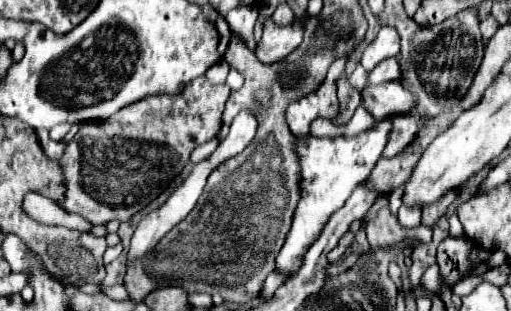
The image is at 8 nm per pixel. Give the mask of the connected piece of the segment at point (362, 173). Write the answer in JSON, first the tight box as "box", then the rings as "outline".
{"box":[277,118,391,276],"outline":[[[387,118],[375,122],[375,126],[357,136],[309,136],[305,140],[297,140],[297,154],[301,164],[301,200],[293,216],[293,226],[277,256],[277,270],[287,270],[289,276],[293,276],[301,268],[301,256],[317,240],[329,216],[345,204],[355,186],[369,178],[373,166],[383,154],[391,128],[391,118]]]}

